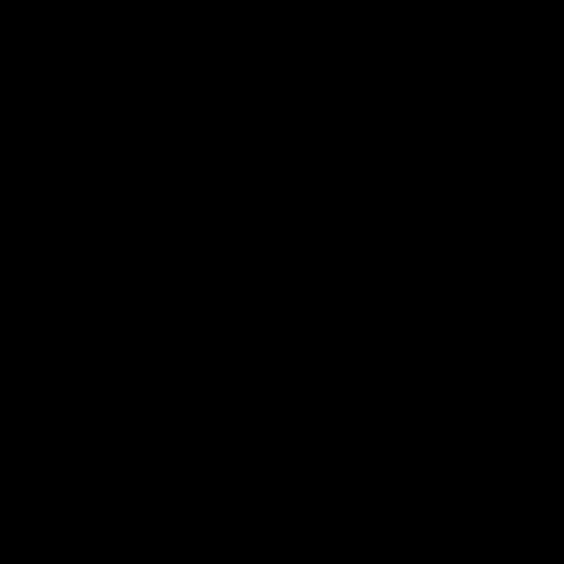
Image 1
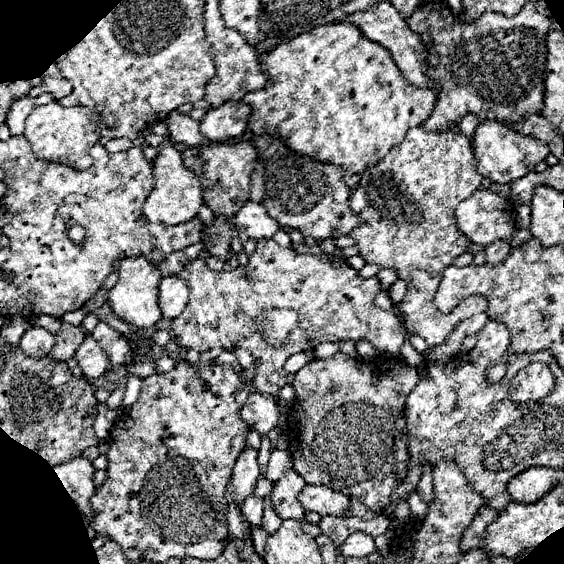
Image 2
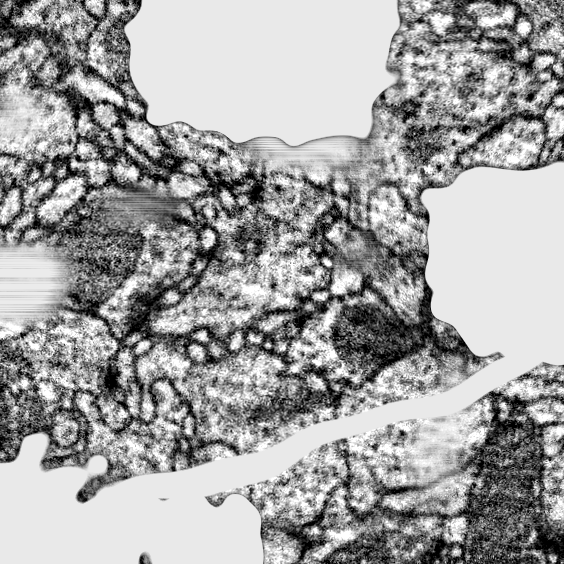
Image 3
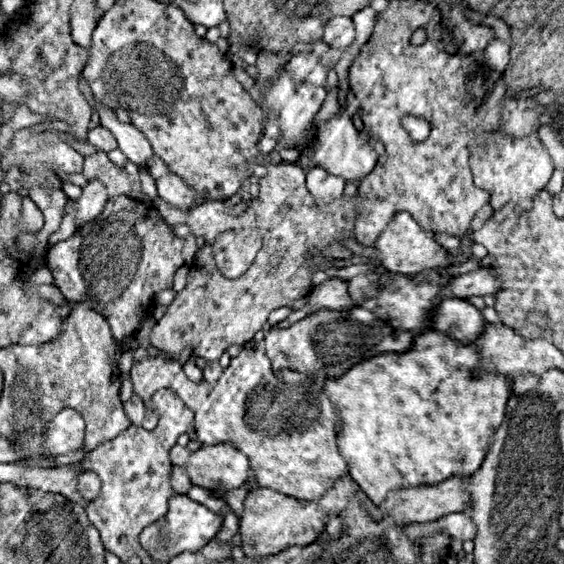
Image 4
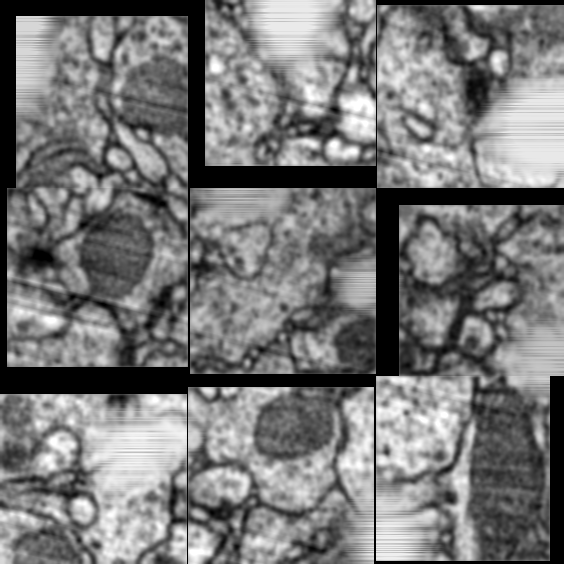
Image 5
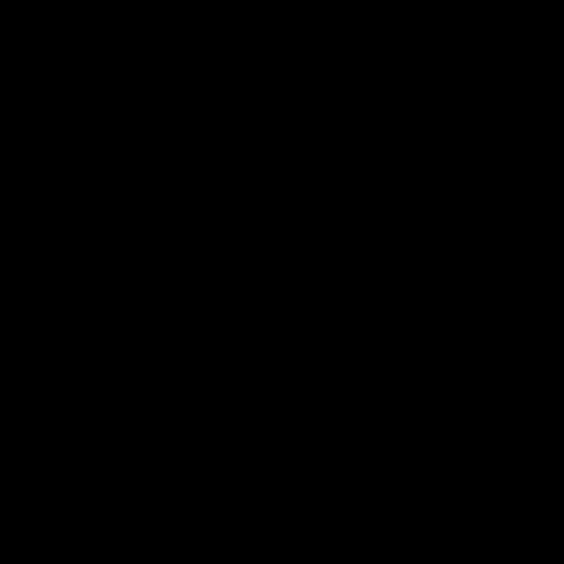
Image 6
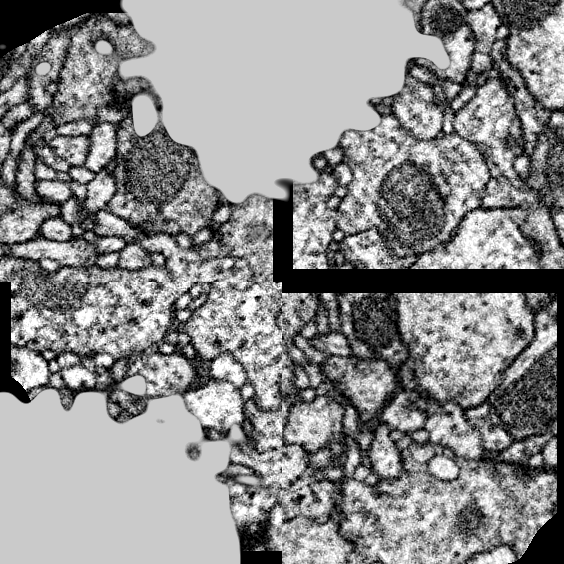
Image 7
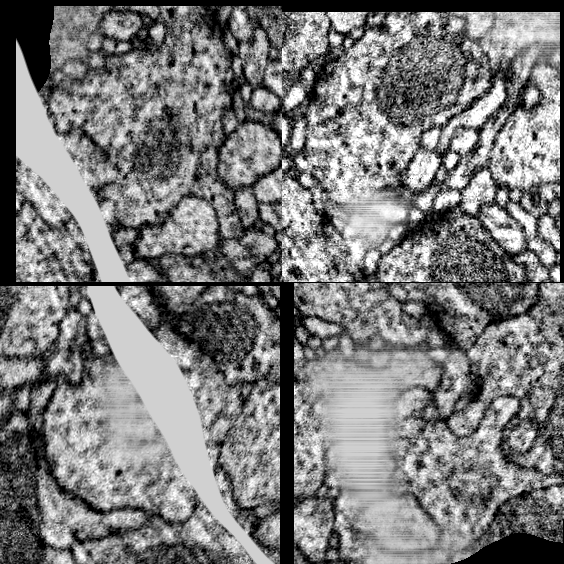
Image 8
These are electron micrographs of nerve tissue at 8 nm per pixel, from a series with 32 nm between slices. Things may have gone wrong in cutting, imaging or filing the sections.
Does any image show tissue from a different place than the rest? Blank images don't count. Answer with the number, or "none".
none

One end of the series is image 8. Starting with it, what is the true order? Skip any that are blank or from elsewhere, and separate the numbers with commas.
8, 3, 2, 4, 5, 7

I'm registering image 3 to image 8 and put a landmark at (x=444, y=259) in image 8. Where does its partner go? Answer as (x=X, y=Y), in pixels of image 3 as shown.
(x=125, y=237)

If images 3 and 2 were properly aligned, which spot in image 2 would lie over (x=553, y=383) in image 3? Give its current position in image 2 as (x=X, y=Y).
(x=208, y=26)

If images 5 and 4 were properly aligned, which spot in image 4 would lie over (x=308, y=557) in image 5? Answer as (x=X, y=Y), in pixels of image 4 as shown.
(x=322, y=544)

